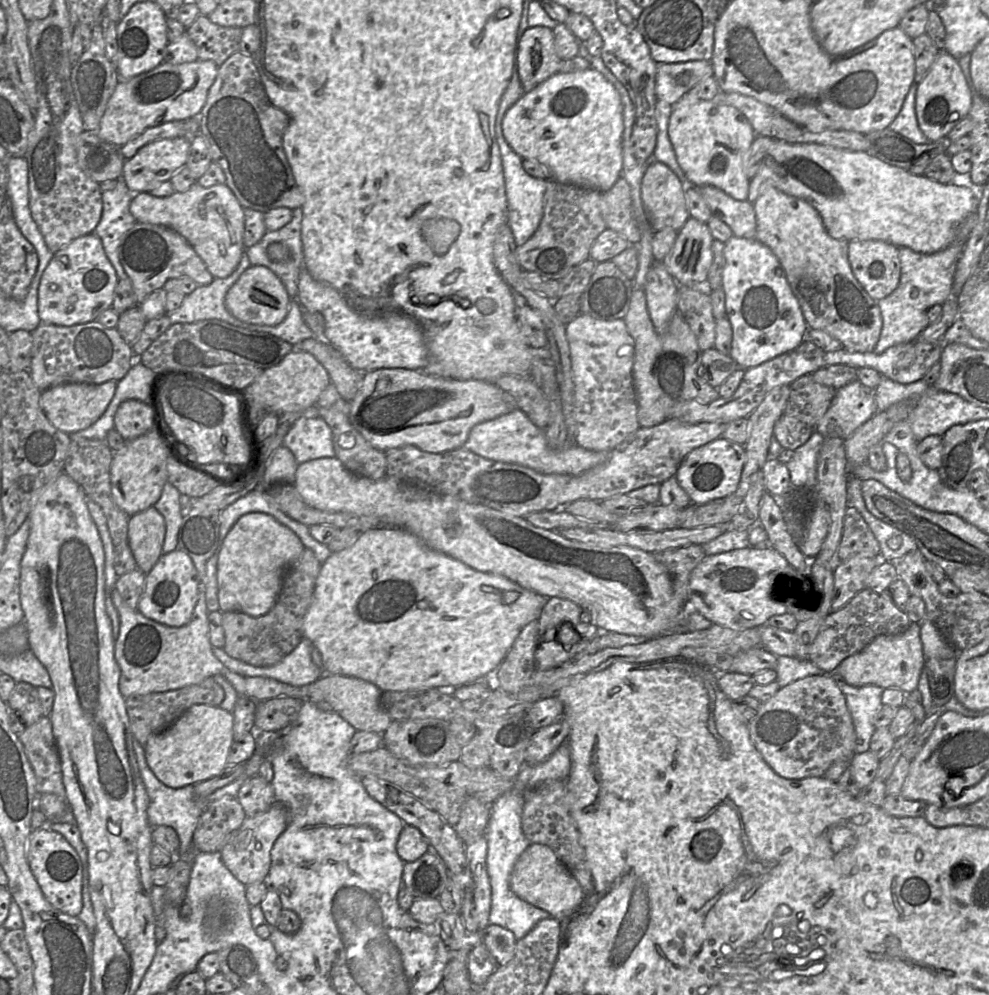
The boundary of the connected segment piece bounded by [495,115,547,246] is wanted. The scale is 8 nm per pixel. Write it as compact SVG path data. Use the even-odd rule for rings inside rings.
M496 115L495 136L496 136L497 144L499 146L499 151L500 151L500 156L501 156L501 165L502 165L503 176L504 176L504 181L505 181L505 192L506 192L507 210L508 210L507 224L511 228L516 245L520 246L520 245L524 244L536 232L536 230L538 229L538 227L540 225L540 222L541 222L542 217L543 217L543 198L544 198L544 193L545 193L546 186L547 186L547 179L538 179L538 178L532 177L526 173L526 171L523 169L523 166L522 166L522 158L516 152L513 151L513 149L509 146L509 144L507 143L507 141L504 138L503 131L502 131L502 121L503 120L497 121L497 115Z

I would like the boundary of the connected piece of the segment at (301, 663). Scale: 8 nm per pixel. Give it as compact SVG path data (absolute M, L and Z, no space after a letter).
M303 638L300 644L273 666L258 667L229 656L223 649L213 647L214 656L231 671L247 677L267 677L293 686L305 686L322 676L323 668L312 658L314 646Z

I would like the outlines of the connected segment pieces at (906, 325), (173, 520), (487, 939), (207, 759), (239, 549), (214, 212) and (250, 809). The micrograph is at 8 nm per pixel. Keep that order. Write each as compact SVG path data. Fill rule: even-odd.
M968 217L958 226L955 239L947 247L935 253L926 254L908 247L898 247L901 263L900 282L890 295L877 301L883 324L875 353L880 354L891 346L916 340L929 325L928 310L933 305L942 305L952 290L956 265L970 233L970 229L966 228L970 219Z
M167 482L163 487L161 497L154 504L165 519L166 533L162 548L163 554L176 550L178 546L178 533L183 521L180 495L178 489Z
M489 924L480 932L480 941L491 953L498 967L508 964L515 956L517 939L510 930L502 926Z
M196 704L168 729L151 736L144 745L145 758L154 775L166 786L180 788L217 776L228 766L234 716L219 706Z
M251 512L241 516L221 542L217 556L220 612L242 612L253 617L267 614L275 605L288 566L303 552L300 538L273 516Z
M195 183L187 191L175 191L168 197L141 192L132 198L129 209L139 223L164 226L180 234L193 247L214 279L230 276L245 252L244 208L226 184L202 187Z
M259 774L245 781L236 798L246 816L254 816L269 810L275 801L272 783L267 782Z

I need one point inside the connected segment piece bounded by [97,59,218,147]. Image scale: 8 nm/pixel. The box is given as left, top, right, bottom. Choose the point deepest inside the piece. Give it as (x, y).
(169, 92)

